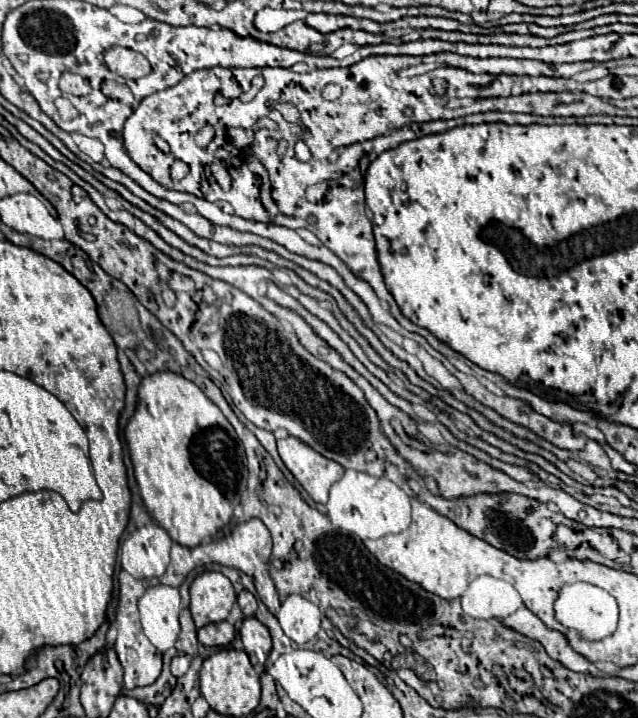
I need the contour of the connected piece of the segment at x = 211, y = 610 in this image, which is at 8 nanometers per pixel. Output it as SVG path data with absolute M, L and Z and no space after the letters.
M204 572L190 586L190 612L196 628L226 620L234 604L234 588L222 572Z

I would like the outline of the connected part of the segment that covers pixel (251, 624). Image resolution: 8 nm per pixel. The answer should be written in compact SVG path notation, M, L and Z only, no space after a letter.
M246 618L240 628L240 636L242 636L246 654L256 656L256 660L260 664L264 664L272 650L272 638L270 638L268 628L264 624L260 624L256 618Z

